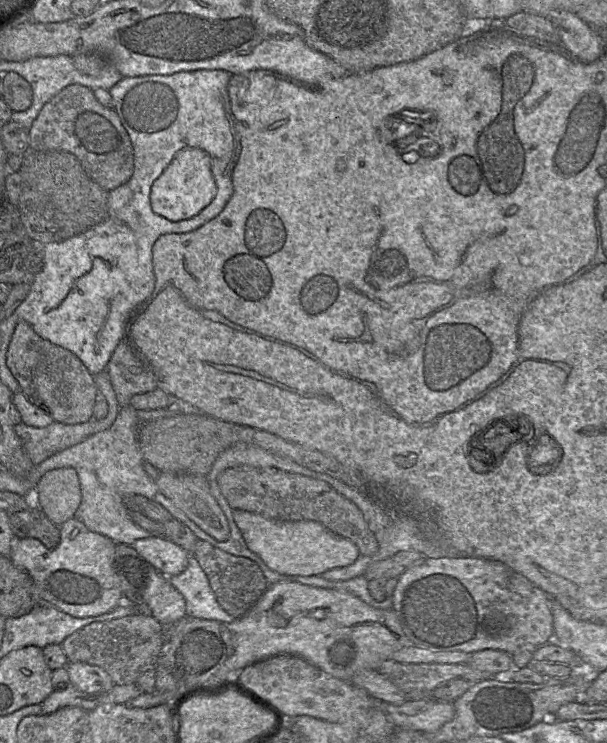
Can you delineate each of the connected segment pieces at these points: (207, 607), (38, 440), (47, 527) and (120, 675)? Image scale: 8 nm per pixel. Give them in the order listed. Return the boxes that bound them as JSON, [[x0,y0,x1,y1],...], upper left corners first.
[[168,557,236,623],[14,370,120,465],[10,500,60,549],[62,614,165,685]]

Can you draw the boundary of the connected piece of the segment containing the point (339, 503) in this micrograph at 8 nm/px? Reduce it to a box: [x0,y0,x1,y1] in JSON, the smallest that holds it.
[218,467,379,556]

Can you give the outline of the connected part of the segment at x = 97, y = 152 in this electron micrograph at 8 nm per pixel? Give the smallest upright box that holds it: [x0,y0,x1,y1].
[29,84,134,191]

